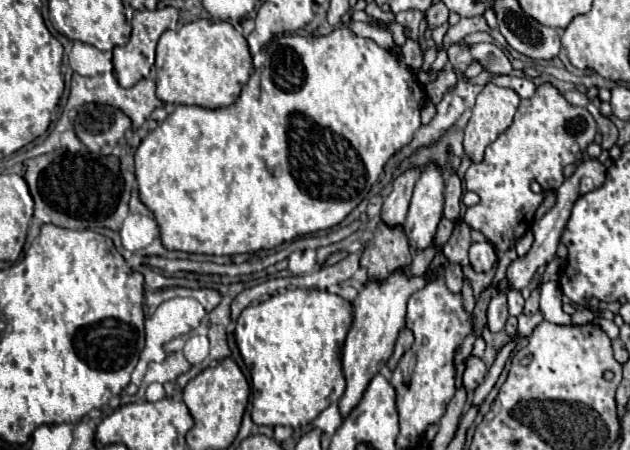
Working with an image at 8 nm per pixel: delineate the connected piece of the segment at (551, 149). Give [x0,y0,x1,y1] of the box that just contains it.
[464,85,596,253]

